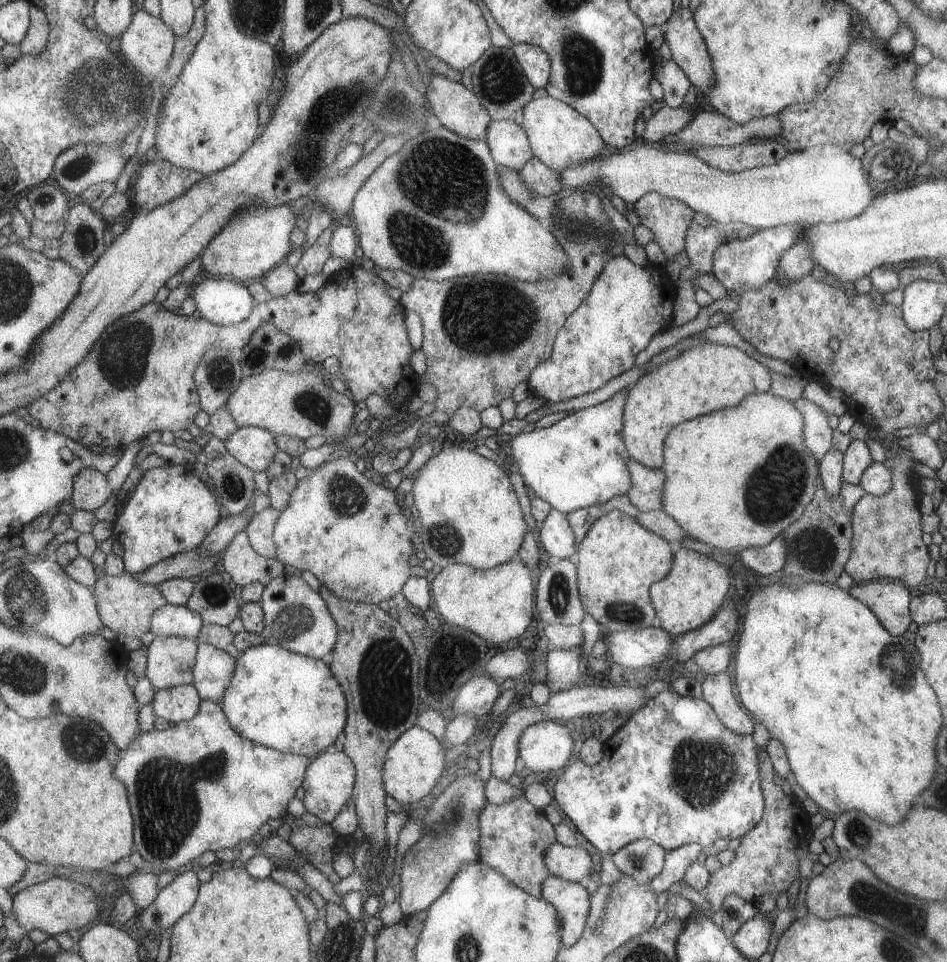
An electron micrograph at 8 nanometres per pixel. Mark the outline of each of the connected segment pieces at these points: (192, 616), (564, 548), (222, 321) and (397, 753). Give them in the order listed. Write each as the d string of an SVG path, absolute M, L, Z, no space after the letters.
M166 603L150 617L150 632L155 637L179 637L195 639L202 625L202 617L195 611L187 610L186 605L170 605Z
M551 509L545 520L541 522L539 542L544 557L552 560L567 559L575 550L573 528L570 526L566 514Z
M202 275L191 287L189 296L201 318L217 325L234 325L245 320L256 305L249 290L231 279Z
M413 725L390 746L390 750L386 753L386 762L382 766L382 786L398 803L411 804L415 807L433 788L443 766L445 766L443 746L427 730Z

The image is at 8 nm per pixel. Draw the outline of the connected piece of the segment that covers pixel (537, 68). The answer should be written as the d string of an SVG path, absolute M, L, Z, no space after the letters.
M517 43L511 46L513 54L534 89L543 88L550 73L549 56L537 46Z

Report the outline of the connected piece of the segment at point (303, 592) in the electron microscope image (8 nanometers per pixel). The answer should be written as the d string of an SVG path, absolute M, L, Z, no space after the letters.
M281 572L275 578L272 578L262 591L260 600L262 607L263 618L263 640L268 645L281 646L285 650L302 654L303 656L311 658L326 658L328 657L331 649L334 648L337 637L337 623L331 618L329 608L326 606L326 601L318 591L313 591L301 576L295 576Z

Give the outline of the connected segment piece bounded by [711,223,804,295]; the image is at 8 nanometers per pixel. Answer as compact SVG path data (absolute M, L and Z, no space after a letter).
M787 223L765 229L757 229L755 234L740 240L731 239L719 244L713 252L711 273L731 295L738 295L743 290L757 290L765 282L771 280L777 270L777 260L792 244L803 236L804 225Z

